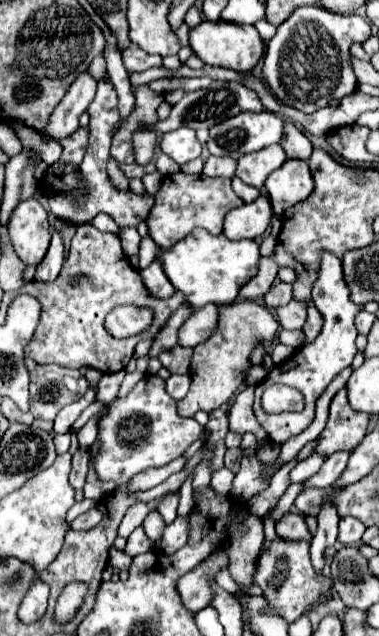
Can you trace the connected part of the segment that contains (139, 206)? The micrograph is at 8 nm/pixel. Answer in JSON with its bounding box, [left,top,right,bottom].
[50,74,154,226]

